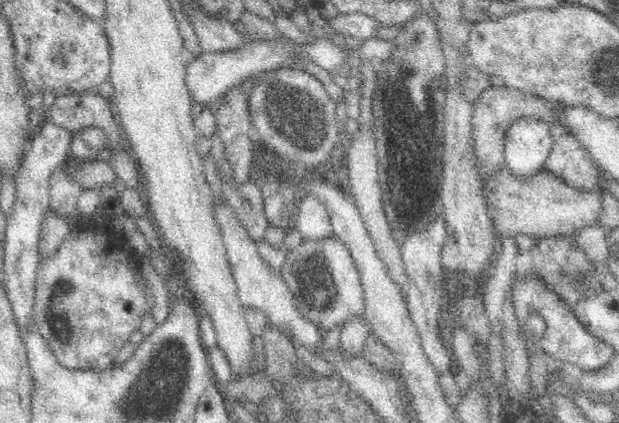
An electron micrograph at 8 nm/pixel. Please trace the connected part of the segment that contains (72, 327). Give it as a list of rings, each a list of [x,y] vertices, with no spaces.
[[[78,230],[73,233],[70,233],[63,245],[60,245],[52,254],[49,255],[40,255],[40,260],[38,263],[38,268],[36,271],[36,282],[35,282],[35,305],[33,307],[34,323],[39,332],[39,335],[46,341],[48,348],[53,352],[59,365],[63,365],[64,369],[69,371],[93,371],[97,374],[102,373],[103,371],[110,369],[116,365],[117,355],[125,343],[128,343],[129,336],[137,331],[141,330],[141,321],[143,321],[143,316],[147,311],[151,311],[153,307],[153,295],[150,293],[146,298],[143,297],[143,294],[140,292],[137,283],[131,272],[128,270],[125,254],[126,252],[133,253],[127,247],[124,247],[124,252],[119,252],[119,241],[117,241],[117,248],[113,249],[109,246],[109,234],[103,233],[93,233],[90,230]]]

